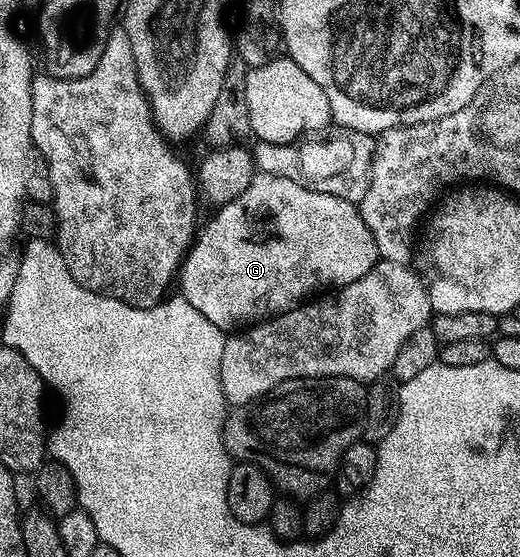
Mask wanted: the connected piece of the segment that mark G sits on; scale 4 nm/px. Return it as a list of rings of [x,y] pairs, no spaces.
[[[258,173],[254,177],[253,183],[247,188],[247,192],[243,192],[243,196],[235,196],[235,200],[231,200],[231,204],[220,207],[214,214],[217,215],[206,224],[205,231],[203,231],[203,226],[200,233],[196,235],[189,253],[185,256],[179,271],[179,286],[181,282],[179,294],[180,297],[187,299],[191,308],[195,308],[195,312],[207,316],[207,320],[211,320],[211,324],[222,328],[233,328],[238,324],[256,324],[264,319],[274,318],[277,314],[294,310],[318,292],[329,292],[334,288],[340,288],[359,280],[359,276],[367,276],[367,272],[371,272],[373,265],[379,261],[375,248],[375,236],[371,236],[371,228],[367,228],[367,224],[363,224],[361,211],[354,203],[343,200],[339,196],[331,196],[327,192],[315,192],[311,188],[303,188],[303,184],[295,184],[295,180],[283,180],[283,176]]]

